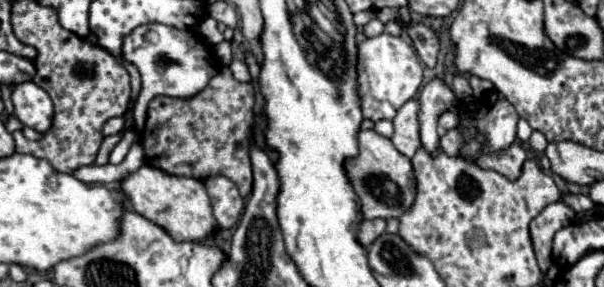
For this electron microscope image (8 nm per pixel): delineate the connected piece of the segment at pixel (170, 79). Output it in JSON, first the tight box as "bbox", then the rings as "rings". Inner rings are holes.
{"bbox":[123,23,213,131],"rings":[[[147,23],[137,29],[133,29],[125,39],[123,39],[123,57],[137,65],[143,85],[141,93],[137,97],[137,107],[133,113],[135,119],[135,131],[141,131],[145,127],[145,115],[147,115],[147,105],[153,97],[157,95],[167,95],[167,97],[193,97],[199,91],[207,87],[207,83],[213,77],[213,67],[205,59],[207,53],[197,53],[197,47],[203,49],[195,39],[189,37],[187,31],[179,31],[175,27],[167,27],[161,23]]]}

